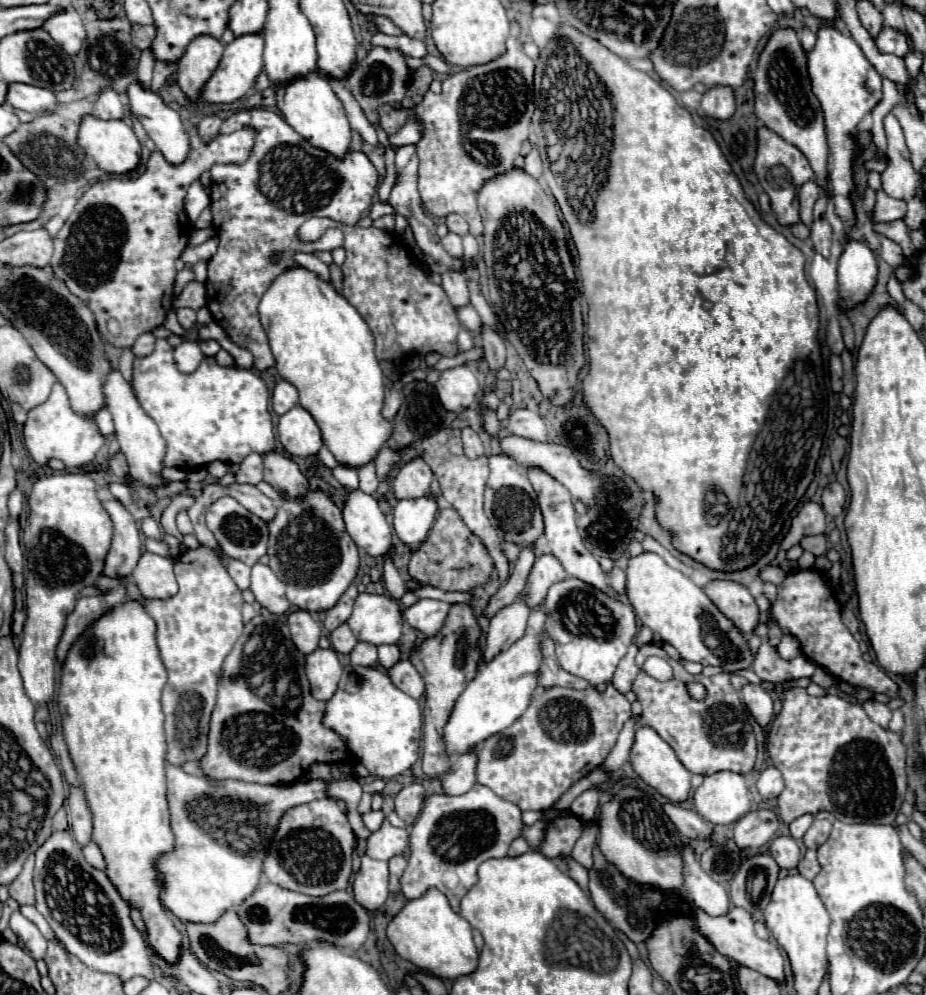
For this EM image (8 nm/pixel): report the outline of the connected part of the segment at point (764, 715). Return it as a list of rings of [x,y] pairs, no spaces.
[[[751,683],[741,689],[741,695],[743,695],[743,701],[745,701],[749,713],[755,717],[755,721],[761,727],[767,727],[775,715],[771,695],[761,685],[751,685]]]

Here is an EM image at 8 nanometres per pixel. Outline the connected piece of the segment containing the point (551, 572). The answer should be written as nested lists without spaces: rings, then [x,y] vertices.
[[[541,555],[535,565],[531,567],[527,585],[525,585],[525,603],[529,609],[541,605],[545,601],[545,595],[551,585],[563,581],[567,577],[567,571],[561,567],[559,559],[555,555]]]

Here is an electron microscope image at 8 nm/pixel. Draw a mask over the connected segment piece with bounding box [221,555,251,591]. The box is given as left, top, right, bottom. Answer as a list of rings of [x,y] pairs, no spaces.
[[[227,555],[221,557],[221,563],[223,563],[223,567],[227,569],[227,573],[229,573],[230,577],[240,590],[243,591],[250,587],[251,568],[249,566],[227,557]]]

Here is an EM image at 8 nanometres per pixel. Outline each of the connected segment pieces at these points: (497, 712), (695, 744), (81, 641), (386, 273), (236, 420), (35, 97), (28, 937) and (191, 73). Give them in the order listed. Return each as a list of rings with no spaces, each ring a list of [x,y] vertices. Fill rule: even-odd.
[[[533,609],[527,621],[525,635],[517,639],[509,649],[501,651],[493,661],[485,663],[473,681],[467,683],[465,691],[457,699],[453,713],[445,725],[445,743],[447,753],[465,753],[485,741],[487,737],[503,731],[515,719],[523,715],[523,711],[531,703],[531,695],[535,691],[539,667],[541,667],[541,641],[545,637],[545,619],[547,613],[541,609]]]
[[[647,643],[639,647],[639,653],[635,657],[637,665],[641,667],[645,659],[651,655],[659,655],[667,659],[675,671],[675,679],[661,683],[643,671],[637,675],[633,683],[633,691],[639,703],[643,705],[643,715],[639,725],[655,729],[661,735],[661,739],[665,739],[675,749],[677,757],[691,773],[699,773],[699,775],[711,775],[717,771],[749,773],[757,757],[757,743],[743,701],[731,685],[731,675],[729,673],[719,673],[713,677],[691,675],[655,643]],[[687,681],[703,683],[707,687],[707,699],[693,701],[685,689]]]
[[[127,601],[127,603],[121,603],[119,607],[111,609],[109,613],[105,613],[99,621],[95,621],[75,641],[75,645],[71,647],[71,651],[69,651],[69,655],[67,655],[67,659],[63,663],[63,669],[61,669],[59,711],[61,711],[61,727],[63,727],[65,743],[69,747],[69,755],[73,759],[73,763],[75,763],[77,775],[79,775],[81,785],[85,789],[85,797],[87,797],[89,809],[93,813],[93,841],[99,845],[99,849],[101,849],[101,853],[105,857],[105,863],[107,863],[105,873],[107,873],[109,881],[115,885],[115,889],[119,891],[119,895],[129,903],[129,907],[135,907],[141,913],[141,917],[145,921],[145,933],[147,933],[147,943],[151,947],[151,953],[157,955],[157,957],[161,957],[167,965],[177,965],[185,941],[183,941],[183,933],[177,929],[175,921],[169,917],[169,913],[163,907],[163,901],[161,901],[163,883],[161,883],[161,875],[157,871],[157,859],[163,853],[171,853],[175,849],[175,837],[173,837],[173,831],[169,827],[169,809],[167,809],[167,797],[165,797],[165,753],[167,753],[167,747],[165,747],[165,731],[163,731],[165,717],[163,717],[161,701],[159,701],[165,683],[167,683],[167,671],[165,671],[163,661],[159,657],[159,649],[157,649],[157,641],[155,641],[155,623],[143,611],[143,607],[137,601]]]
[[[313,217],[299,227],[297,237],[305,243],[317,241],[329,227],[337,227],[345,233],[343,249],[347,257],[341,267],[343,295],[369,325],[379,359],[397,359],[407,353],[427,355],[431,351],[447,357],[459,353],[457,333],[461,331],[461,323],[443,287],[431,283],[389,233],[375,227],[349,227],[343,223],[333,223],[333,219]]]
[[[157,339],[155,351],[145,359],[135,359],[133,387],[139,405],[157,423],[167,441],[167,467],[193,471],[213,461],[241,463],[249,453],[269,453],[275,449],[273,419],[269,415],[269,393],[261,377],[251,369],[221,367],[213,357],[205,357],[193,373],[181,373],[173,365],[173,347],[167,339]]]
[[[13,83],[9,85],[9,105],[15,109],[23,109],[31,115],[39,113],[49,113],[51,107],[57,103],[53,91],[45,91],[41,87],[29,87],[23,83]]]
[[[15,911],[11,915],[9,927],[17,935],[17,939],[23,943],[23,947],[29,951],[29,955],[33,959],[43,959],[45,957],[45,953],[47,953],[47,939],[41,935],[41,931],[29,919],[25,919],[19,911]]]
[[[201,35],[189,43],[177,69],[177,85],[189,97],[189,101],[199,101],[205,83],[221,61],[221,55],[221,41],[209,35]]]

